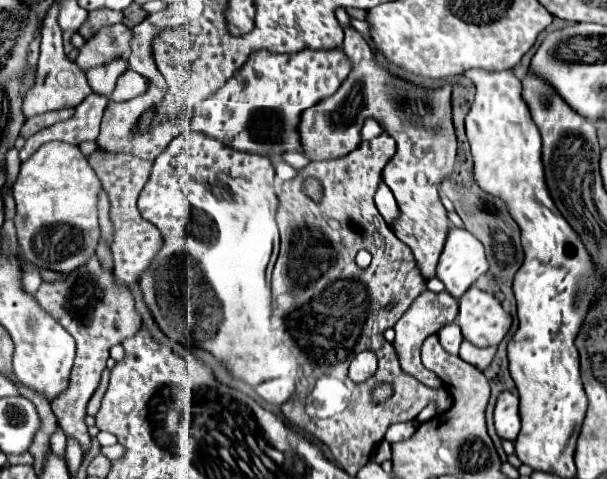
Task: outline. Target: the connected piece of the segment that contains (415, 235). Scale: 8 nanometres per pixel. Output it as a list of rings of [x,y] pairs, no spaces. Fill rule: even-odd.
[[[352,24],[344,26],[344,34],[342,52],[350,58],[352,70],[334,96],[324,98],[302,112],[302,148],[310,160],[338,158],[362,142],[360,128],[366,118],[386,120],[386,132],[396,140],[396,154],[383,169],[382,180],[392,190],[400,208],[400,218],[394,222],[392,230],[412,250],[422,276],[426,280],[436,278],[436,260],[444,250],[444,240],[450,228],[446,208],[438,196],[438,186],[454,172],[458,152],[458,138],[452,122],[452,84],[430,90],[406,82],[390,74],[388,68],[376,60],[374,50],[364,36],[352,28]],[[412,128],[414,142],[410,138]]]

